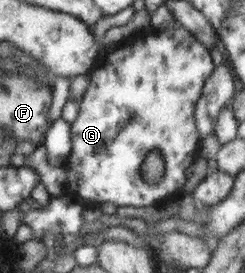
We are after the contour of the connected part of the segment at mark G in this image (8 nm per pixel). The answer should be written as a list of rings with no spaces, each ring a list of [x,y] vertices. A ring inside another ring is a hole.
[[[175,20],[171,22],[171,28],[167,28],[167,30],[157,29],[152,34],[149,34],[149,36],[143,38],[143,42],[136,41],[133,44],[117,48],[111,54],[107,54],[103,58],[103,62],[95,70],[88,73],[90,82],[81,100],[78,102],[77,116],[73,120],[73,123],[70,124],[70,152],[63,165],[66,172],[64,184],[78,186],[79,192],[81,192],[81,199],[86,198],[87,200],[94,200],[99,203],[109,202],[109,204],[114,204],[116,207],[169,206],[177,197],[177,190],[185,184],[187,177],[185,170],[188,170],[189,165],[193,162],[193,156],[195,156],[195,148],[197,148],[197,141],[199,140],[198,129],[195,126],[195,105],[198,104],[203,84],[205,84],[206,78],[210,76],[213,68],[207,47]]]

